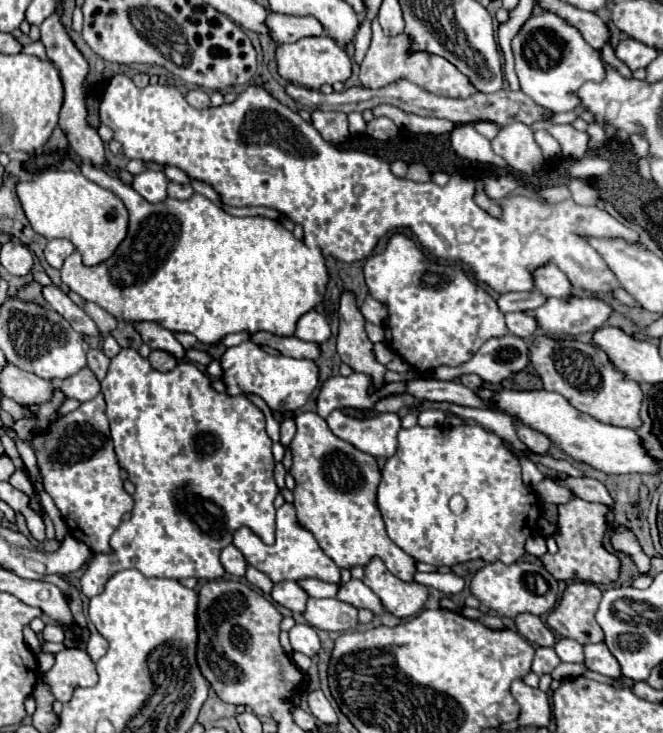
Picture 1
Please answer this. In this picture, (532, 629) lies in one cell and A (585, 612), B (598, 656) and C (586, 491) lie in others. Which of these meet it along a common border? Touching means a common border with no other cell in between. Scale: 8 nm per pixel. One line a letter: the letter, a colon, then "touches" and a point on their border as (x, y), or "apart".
A: touches (551, 629)
B: apart
C: apart

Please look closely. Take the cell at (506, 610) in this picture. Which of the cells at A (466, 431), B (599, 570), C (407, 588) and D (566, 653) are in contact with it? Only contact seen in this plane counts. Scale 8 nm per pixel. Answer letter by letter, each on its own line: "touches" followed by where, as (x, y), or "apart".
A: touches (504, 562)
B: touches (547, 571)
C: apart
D: apart

